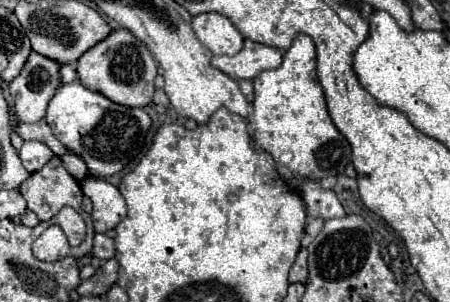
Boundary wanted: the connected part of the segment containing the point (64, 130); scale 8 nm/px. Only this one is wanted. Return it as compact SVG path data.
M80 81L60 85L48 103L46 123L60 143L84 159L92 177L110 177L120 173L124 165L140 151L152 119L144 109L118 105L98 91L90 91Z

